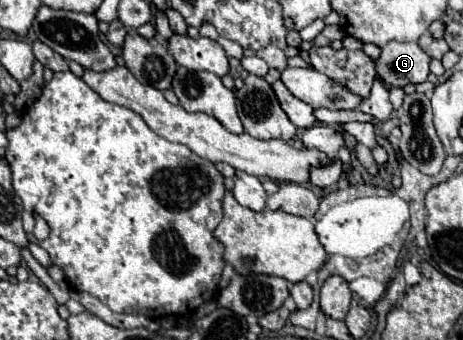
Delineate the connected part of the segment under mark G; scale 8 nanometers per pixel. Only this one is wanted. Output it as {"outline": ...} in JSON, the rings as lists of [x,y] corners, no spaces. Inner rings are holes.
{"outline":[[[388,42],[380,48],[380,58],[374,60],[374,70],[390,90],[426,82],[430,62],[432,58],[418,46],[418,42]]]}

